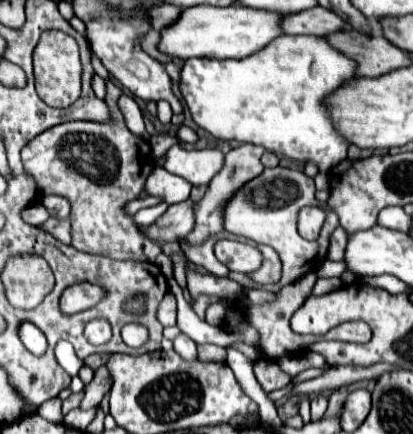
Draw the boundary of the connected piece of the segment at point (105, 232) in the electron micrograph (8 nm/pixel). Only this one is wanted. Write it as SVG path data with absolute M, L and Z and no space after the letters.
M107 81L109 123L93 121L65 121L37 137L33 137L21 151L25 171L39 183L39 191L49 195L63 195L71 201L73 213L73 247L83 253L105 255L111 259L133 259L155 263L161 247L149 239L125 213L125 205L139 197L145 181L153 171L153 153L149 143L131 133L117 107L121 89Z

